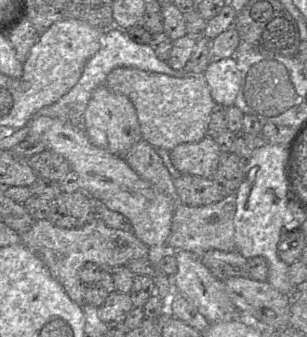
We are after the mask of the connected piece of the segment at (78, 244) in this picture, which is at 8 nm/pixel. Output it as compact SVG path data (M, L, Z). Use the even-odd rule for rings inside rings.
M95 217L80 228L72 229L58 227L49 219L37 220L27 232L19 235L21 243L42 260L68 297L81 307L85 305L85 284L80 280L79 271L86 263L94 263L103 269L109 269L126 266L134 260L147 259L149 254L149 247L134 233L111 228L100 217Z

